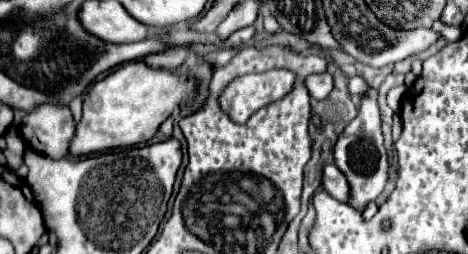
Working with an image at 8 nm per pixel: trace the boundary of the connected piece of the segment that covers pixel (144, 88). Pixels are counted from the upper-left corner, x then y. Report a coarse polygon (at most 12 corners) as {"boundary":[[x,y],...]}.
{"boundary":[[141,62],[83,94],[69,144],[89,156],[145,144],[193,80]]}

